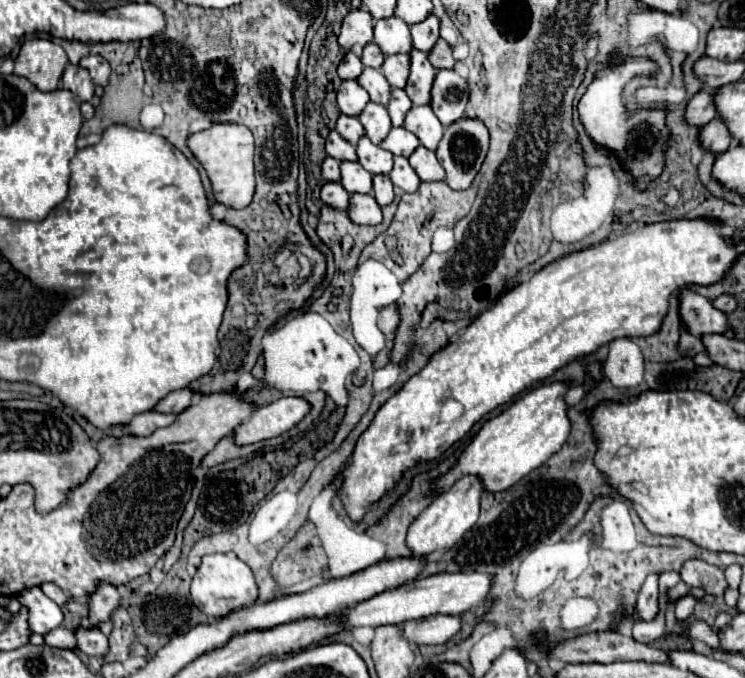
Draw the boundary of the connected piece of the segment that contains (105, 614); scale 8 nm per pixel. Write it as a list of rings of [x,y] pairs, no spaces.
[[[101,584],[99,590],[89,598],[89,626],[95,628],[101,622],[107,622],[117,610],[121,594],[111,584]]]

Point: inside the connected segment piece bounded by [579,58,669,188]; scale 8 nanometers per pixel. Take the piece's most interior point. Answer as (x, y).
(638, 141)

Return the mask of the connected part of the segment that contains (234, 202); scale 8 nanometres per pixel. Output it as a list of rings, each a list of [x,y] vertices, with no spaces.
[[[213,124],[207,130],[191,134],[187,140],[189,150],[205,168],[215,202],[227,208],[245,208],[255,194],[255,170],[253,170],[253,134],[241,124]]]

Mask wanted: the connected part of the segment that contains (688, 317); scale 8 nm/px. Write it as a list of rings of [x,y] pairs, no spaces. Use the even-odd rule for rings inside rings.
[[[683,288],[679,292],[679,316],[687,332],[691,332],[693,336],[723,334],[725,330],[729,330],[727,316],[713,308],[707,298],[689,288]]]

